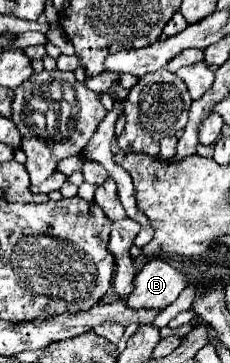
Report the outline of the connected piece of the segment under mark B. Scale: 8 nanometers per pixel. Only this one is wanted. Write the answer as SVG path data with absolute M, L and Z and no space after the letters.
M150 260L134 278L134 292L126 298L130 308L166 308L186 288L186 276L166 262Z

